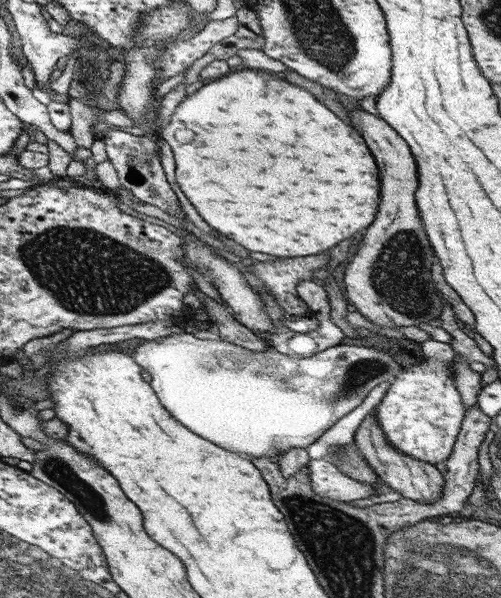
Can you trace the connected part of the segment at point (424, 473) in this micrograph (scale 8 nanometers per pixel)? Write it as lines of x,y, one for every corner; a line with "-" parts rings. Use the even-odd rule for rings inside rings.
371,410
357,427
353,436
353,446
360,453
361,457
377,474
378,479
391,489
400,493
401,497
419,502
433,502
441,496
443,490
443,477
433,464
411,458
403,452
391,446
377,424
377,418

